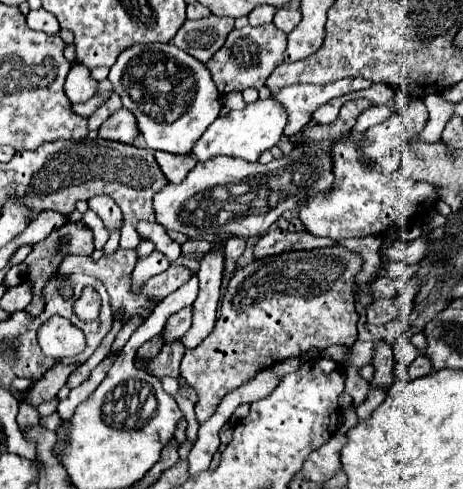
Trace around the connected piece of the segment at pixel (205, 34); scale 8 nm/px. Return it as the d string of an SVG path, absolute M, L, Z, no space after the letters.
M207 16L201 20L187 20L171 44L179 46L199 62L207 62L223 44L227 34L233 30L233 18Z

